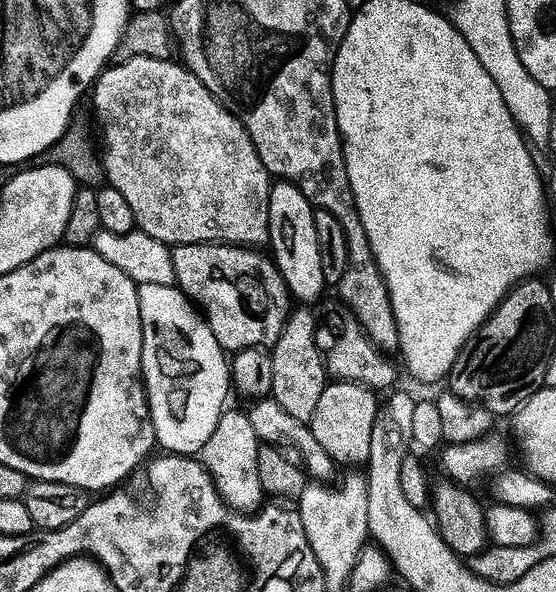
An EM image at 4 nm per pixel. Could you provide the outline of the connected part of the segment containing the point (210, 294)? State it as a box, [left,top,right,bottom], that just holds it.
[172,244,293,354]

